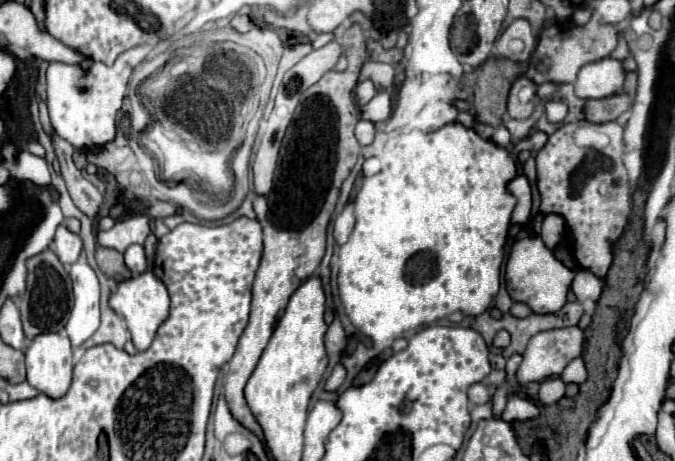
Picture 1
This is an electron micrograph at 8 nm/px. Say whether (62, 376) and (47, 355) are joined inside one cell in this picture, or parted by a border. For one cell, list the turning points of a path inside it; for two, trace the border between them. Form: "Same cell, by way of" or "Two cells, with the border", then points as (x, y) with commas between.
Same cell, by way of (58, 364)

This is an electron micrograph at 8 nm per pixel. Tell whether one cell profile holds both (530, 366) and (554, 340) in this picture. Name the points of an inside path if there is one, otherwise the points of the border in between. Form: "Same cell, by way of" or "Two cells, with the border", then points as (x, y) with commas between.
Same cell, by way of (548, 358)

